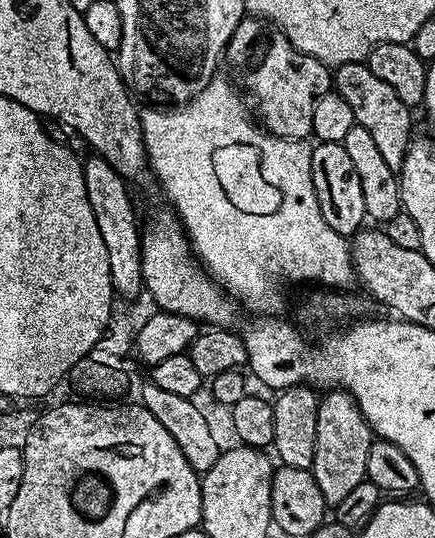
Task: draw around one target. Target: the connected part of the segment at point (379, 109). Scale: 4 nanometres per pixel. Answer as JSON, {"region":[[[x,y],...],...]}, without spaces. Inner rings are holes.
{"region":[[[367,63],[342,64],[334,72],[334,91],[350,105],[350,110],[354,110],[356,123],[360,124],[374,137],[374,142],[378,145],[378,151],[382,153],[382,158],[390,166],[390,170],[399,173],[400,167],[406,162],[408,147],[412,145],[414,133],[412,133],[413,109],[408,108],[394,94],[394,89],[387,82],[382,82],[382,78],[374,75],[374,70],[368,68]]]}

